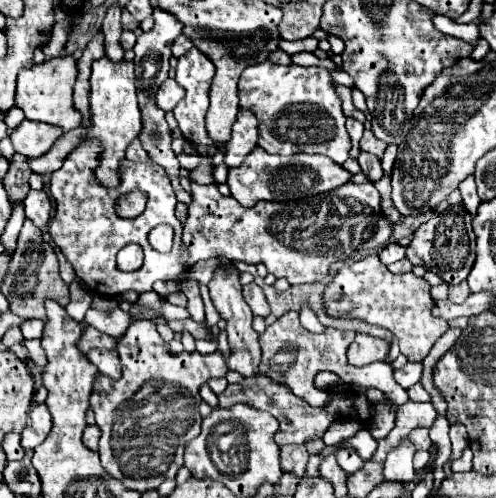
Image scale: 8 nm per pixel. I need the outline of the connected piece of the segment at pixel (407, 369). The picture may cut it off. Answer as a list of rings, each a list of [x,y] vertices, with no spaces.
[[[408,362],[400,370],[394,370],[394,378],[402,388],[410,388],[412,384],[416,384],[420,380],[420,376],[422,376],[422,364],[420,362]]]

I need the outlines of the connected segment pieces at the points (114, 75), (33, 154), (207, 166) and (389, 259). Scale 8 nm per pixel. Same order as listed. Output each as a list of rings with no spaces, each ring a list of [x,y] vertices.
[[[106,56],[96,60],[92,64],[92,76],[90,76],[90,128],[84,142],[96,140],[102,146],[100,164],[94,170],[96,180],[106,188],[118,188],[120,186],[120,164],[124,160],[124,150],[132,140],[138,138],[142,130],[142,116],[136,100],[136,76],[134,76],[134,64],[120,62],[114,64]]]
[[[24,120],[10,134],[10,140],[12,140],[16,152],[24,154],[26,158],[38,158],[38,156],[44,156],[62,134],[64,132],[58,126]]]
[[[202,158],[200,166],[192,172],[192,178],[194,178],[196,182],[200,182],[200,184],[210,184],[210,182],[214,182],[214,180],[212,180],[212,160],[210,160],[210,158]]]
[[[392,242],[392,244],[388,244],[380,254],[378,254],[378,258],[388,266],[388,264],[392,264],[392,262],[396,262],[396,260],[400,260],[400,258],[404,258],[404,246],[402,244],[396,244],[396,242]]]

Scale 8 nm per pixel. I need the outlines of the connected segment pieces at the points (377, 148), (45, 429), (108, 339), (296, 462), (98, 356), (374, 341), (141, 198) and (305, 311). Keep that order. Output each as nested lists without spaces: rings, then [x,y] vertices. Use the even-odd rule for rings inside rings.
[[[364,130],[364,136],[360,140],[360,148],[366,152],[372,152],[376,156],[382,156],[382,152],[386,150],[386,142],[380,142],[378,138],[374,138],[372,130]]]
[[[34,404],[30,410],[28,426],[22,430],[22,448],[32,450],[38,444],[42,444],[50,432],[50,426],[52,426],[52,418],[50,418],[48,406],[46,404]]]
[[[86,326],[84,338],[80,338],[80,344],[78,344],[78,346],[82,348],[84,354],[88,354],[92,348],[116,348],[116,340],[114,340],[112,336],[102,334],[102,332],[96,330],[96,328]]]
[[[288,444],[280,448],[280,460],[282,468],[286,472],[294,472],[296,476],[304,476],[306,472],[306,462],[308,462],[308,450],[302,444]]]
[[[92,350],[92,364],[112,380],[118,380],[122,376],[122,366],[116,350]]]
[[[356,334],[354,342],[348,348],[348,362],[352,366],[366,366],[372,362],[386,362],[390,344],[384,338],[370,334]]]
[[[130,192],[118,200],[116,212],[124,218],[134,218],[134,216],[142,214],[144,202],[146,202],[146,196],[142,192]]]
[[[304,304],[304,306],[300,308],[300,322],[302,322],[302,326],[304,326],[306,330],[310,330],[310,332],[316,332],[316,334],[318,334],[318,332],[324,330],[324,326],[320,324],[316,312],[314,312],[308,304]]]

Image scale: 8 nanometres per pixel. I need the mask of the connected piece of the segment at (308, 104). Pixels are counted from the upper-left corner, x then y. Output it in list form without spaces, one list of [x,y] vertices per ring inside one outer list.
[[[260,62],[254,66],[248,66],[238,82],[238,96],[240,96],[240,108],[250,108],[256,112],[260,126],[258,126],[258,146],[264,148],[268,154],[278,154],[278,156],[292,156],[298,152],[306,154],[324,154],[332,158],[336,164],[344,164],[350,156],[350,136],[344,126],[344,112],[340,98],[336,96],[332,88],[332,78],[326,68],[310,66],[280,66],[274,62]]]

